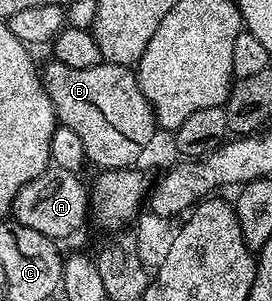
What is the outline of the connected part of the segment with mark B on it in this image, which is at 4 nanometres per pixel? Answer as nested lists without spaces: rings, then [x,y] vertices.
[[[106,60],[98,62],[93,68],[69,68],[69,64],[64,62],[48,62],[48,66],[44,65],[41,70],[43,87],[53,104],[56,119],[65,128],[73,128],[73,132],[81,140],[88,163],[92,167],[99,166],[100,171],[134,167],[138,163],[135,161],[146,152],[147,145],[157,135],[155,113],[149,100],[145,100],[145,92],[141,92],[136,71],[132,67]]]

